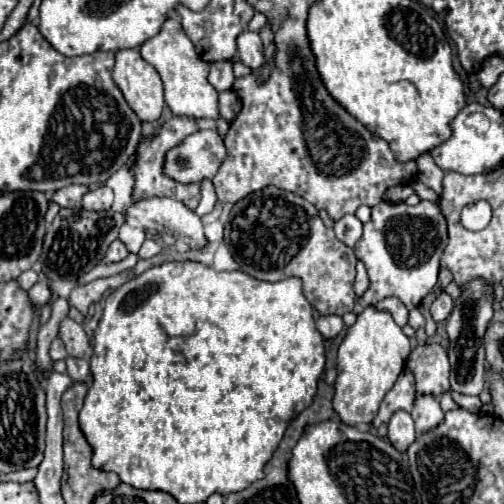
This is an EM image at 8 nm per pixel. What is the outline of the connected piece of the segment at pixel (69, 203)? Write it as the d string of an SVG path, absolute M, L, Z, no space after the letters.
M68 185L56 191L52 201L56 201L60 207L74 207L86 193L88 193L88 185Z

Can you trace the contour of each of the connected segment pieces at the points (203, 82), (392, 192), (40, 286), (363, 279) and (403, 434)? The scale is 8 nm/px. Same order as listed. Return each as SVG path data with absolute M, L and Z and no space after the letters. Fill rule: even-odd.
M168 17L164 23L162 31L154 37L148 39L140 47L142 57L156 67L156 71L162 77L164 83L164 99L170 111L176 117L192 117L192 119L218 119L218 91L210 85L208 81L208 69L210 65L202 61L192 47L192 41L184 33L180 21L176 17Z
M398 185L398 187L390 187L384 191L384 199L386 201L392 201L392 203L398 203L398 201L404 201L408 195L412 195L414 189L410 185Z
M44 277L44 279L40 279L40 281L28 291L28 295L30 295L30 299L32 299L32 303L34 303L36 307L42 307L46 301L52 299L50 285L52 285L52 281L50 281L48 277Z
M362 261L356 263L356 281L354 281L354 291L358 297L362 297L362 293L368 289L368 275L366 275L366 267Z
M396 411L392 415L388 423L388 439L400 453L404 453L412 445L416 433L414 433L414 421L408 411Z

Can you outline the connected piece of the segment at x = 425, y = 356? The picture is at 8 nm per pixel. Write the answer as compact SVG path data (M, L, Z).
M438 343L418 345L406 363L416 377L416 393L418 395L442 395L448 391L448 355Z

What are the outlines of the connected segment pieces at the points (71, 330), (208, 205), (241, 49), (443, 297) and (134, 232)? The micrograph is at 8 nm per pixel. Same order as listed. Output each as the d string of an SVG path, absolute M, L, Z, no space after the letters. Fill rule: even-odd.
M64 319L60 323L60 339L66 345L66 351L70 357L86 357L90 349L88 335L84 333L84 327L78 325L74 319Z
M208 179L208 181L202 181L202 183L200 183L200 203L198 203L198 207L196 207L196 213L202 217L202 215L210 213L210 211L214 209L214 205L216 205L214 185L212 185L210 179Z
M242 31L236 39L238 45L238 57L244 65L248 65L252 71L260 69L264 65L264 53L262 53L262 39L258 33Z
M442 291L442 293L434 299L432 309L430 309L430 313L432 313L434 321L444 321L444 319L448 317L448 313L452 311L452 305L454 305L452 297L450 297L446 291Z
M124 223L124 225L120 227L118 239L126 245L126 249L128 249L130 253L138 253L138 249L142 247L142 243L144 243L144 239L146 239L146 233L144 233L144 229L136 229L136 227L130 227L128 223Z

